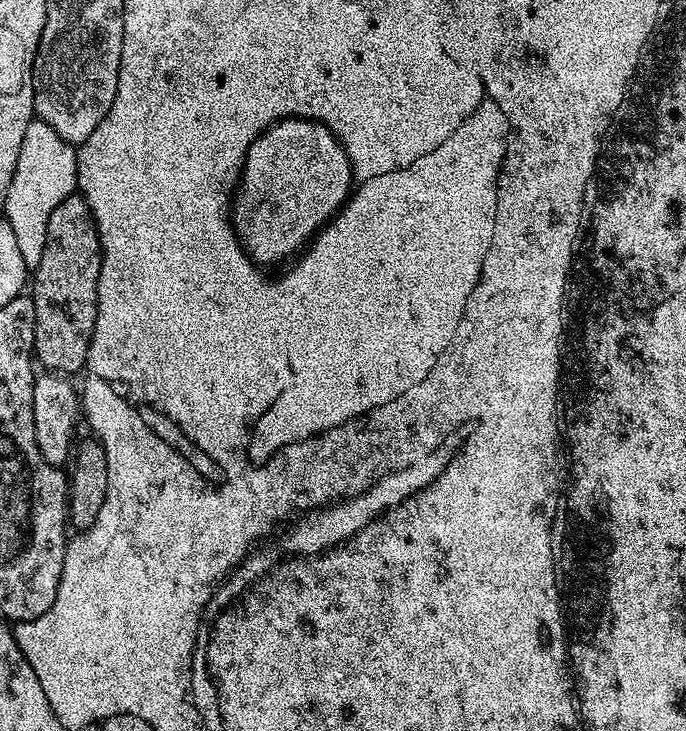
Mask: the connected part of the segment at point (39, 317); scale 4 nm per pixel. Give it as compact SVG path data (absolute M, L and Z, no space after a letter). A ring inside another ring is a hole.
M69 194L54 206L54 214L50 214L50 222L46 222L40 265L34 269L30 280L36 315L34 356L39 367L41 364L44 367L41 369L49 373L79 373L88 363L96 321L98 274L102 266L100 253L100 236L90 206L83 195Z

